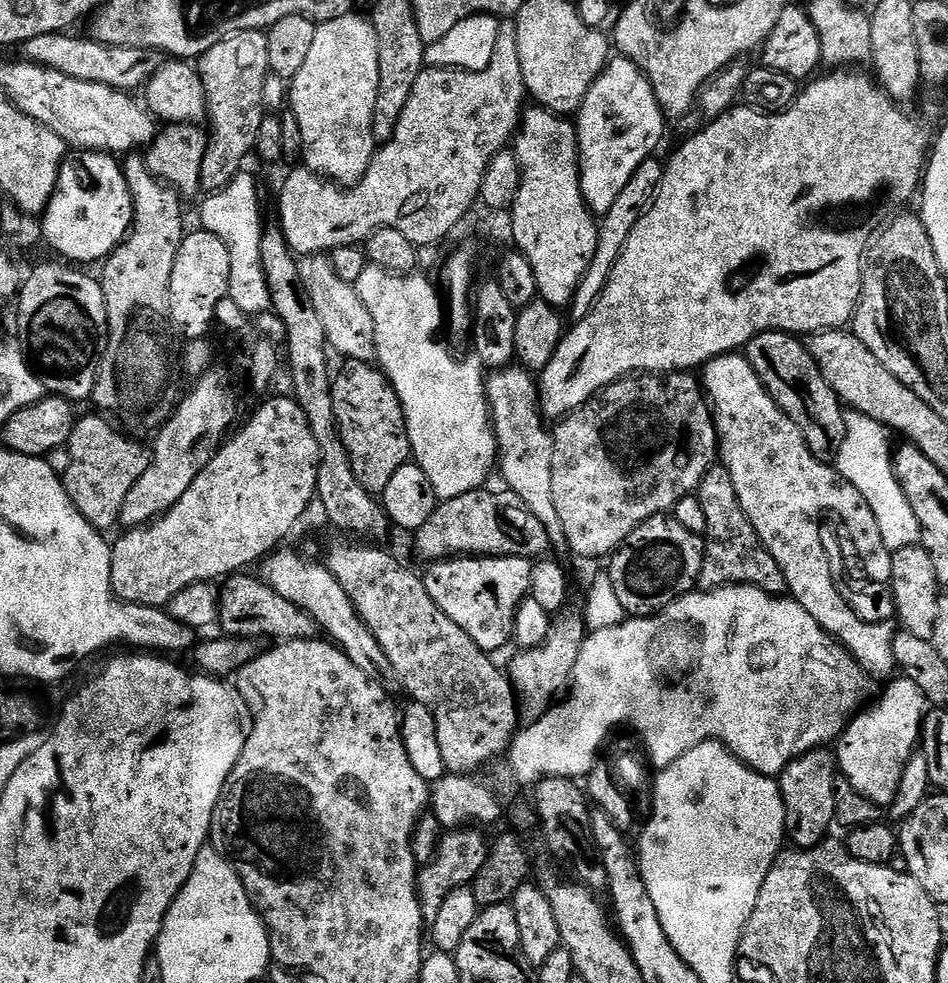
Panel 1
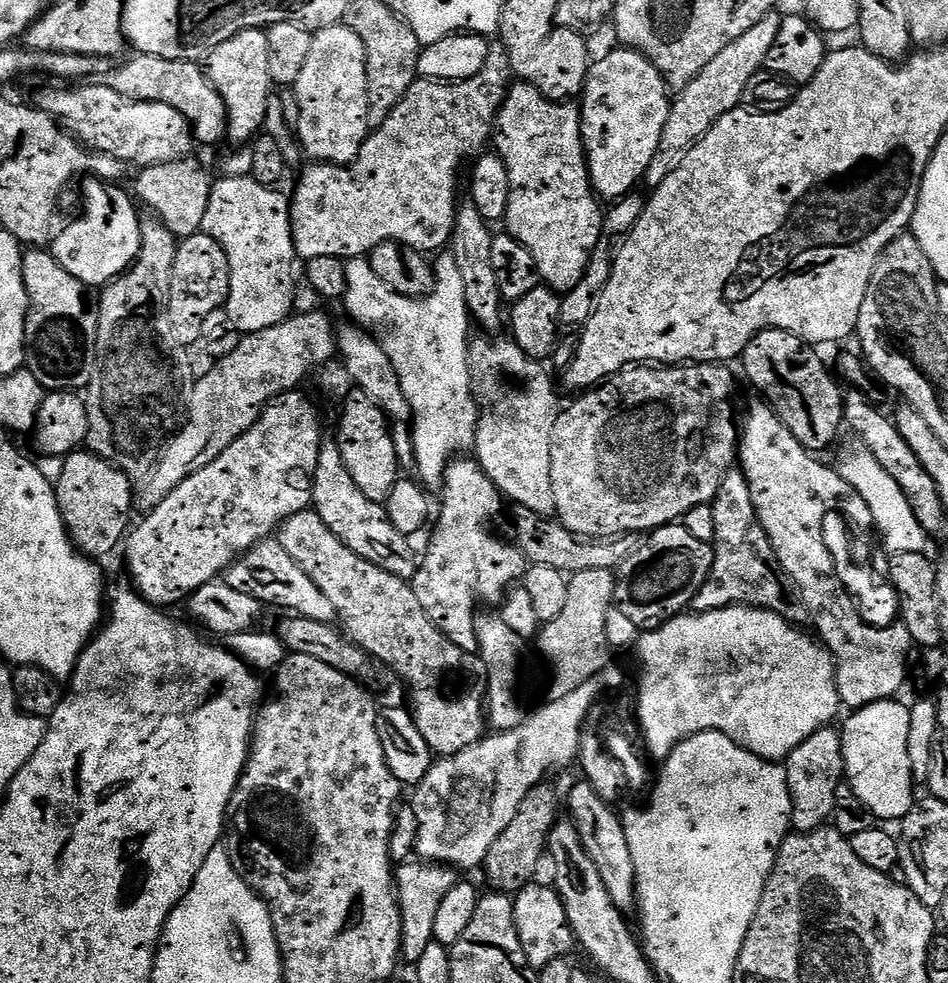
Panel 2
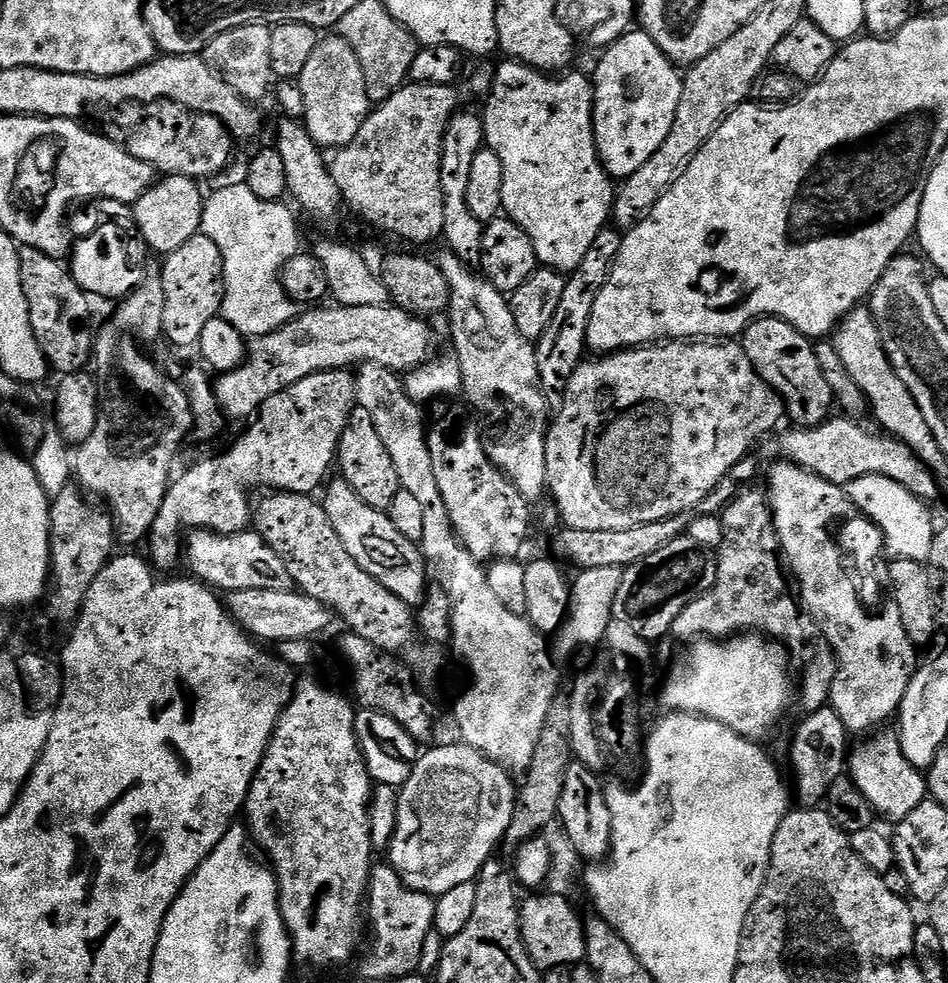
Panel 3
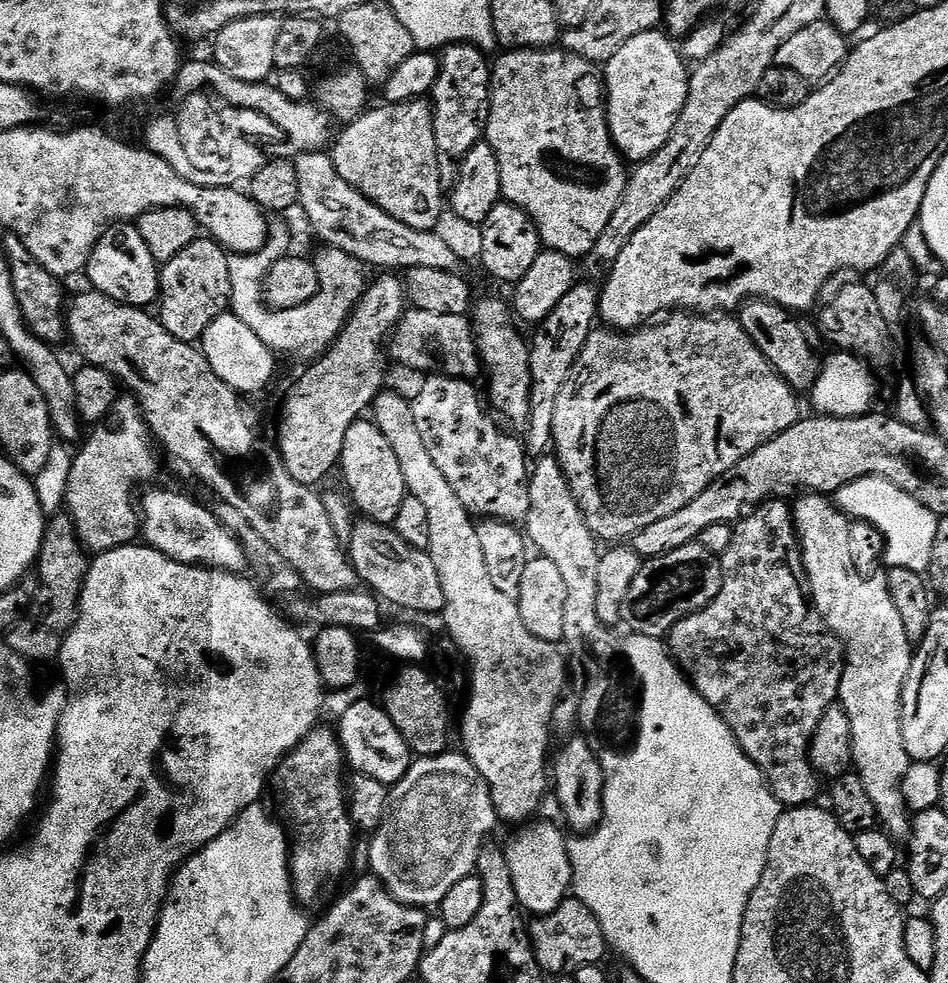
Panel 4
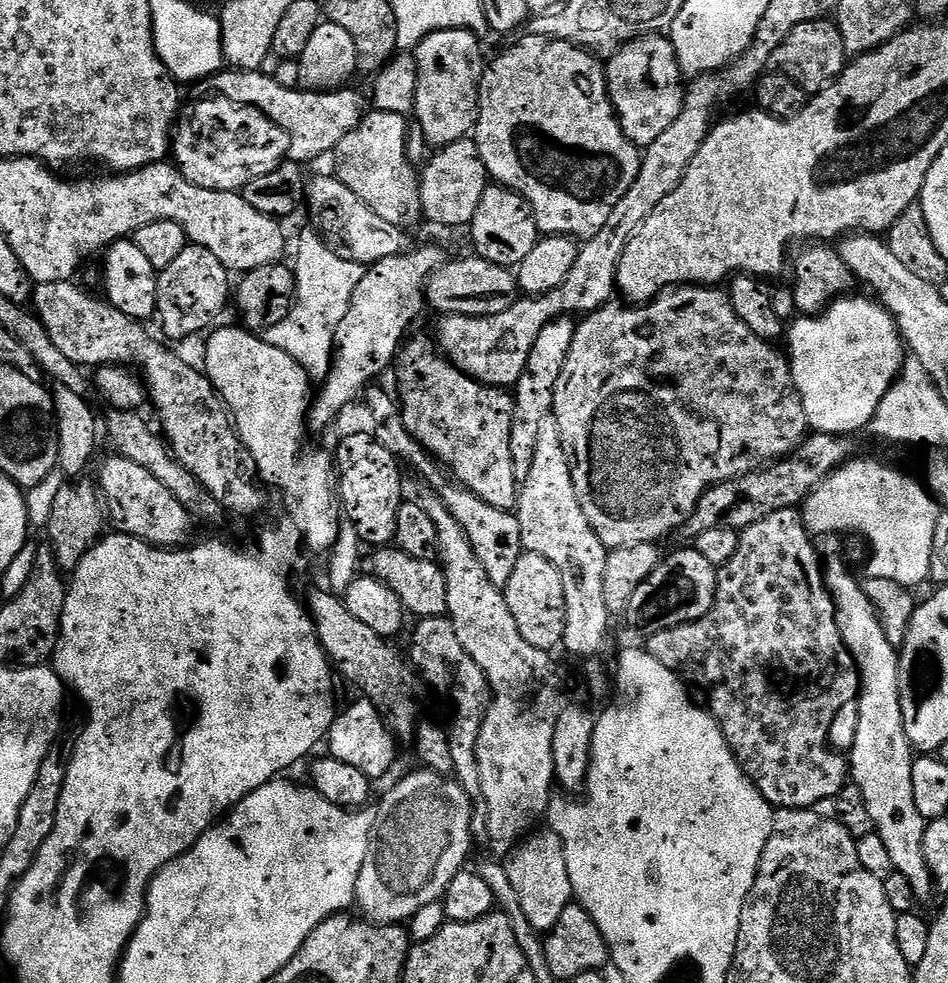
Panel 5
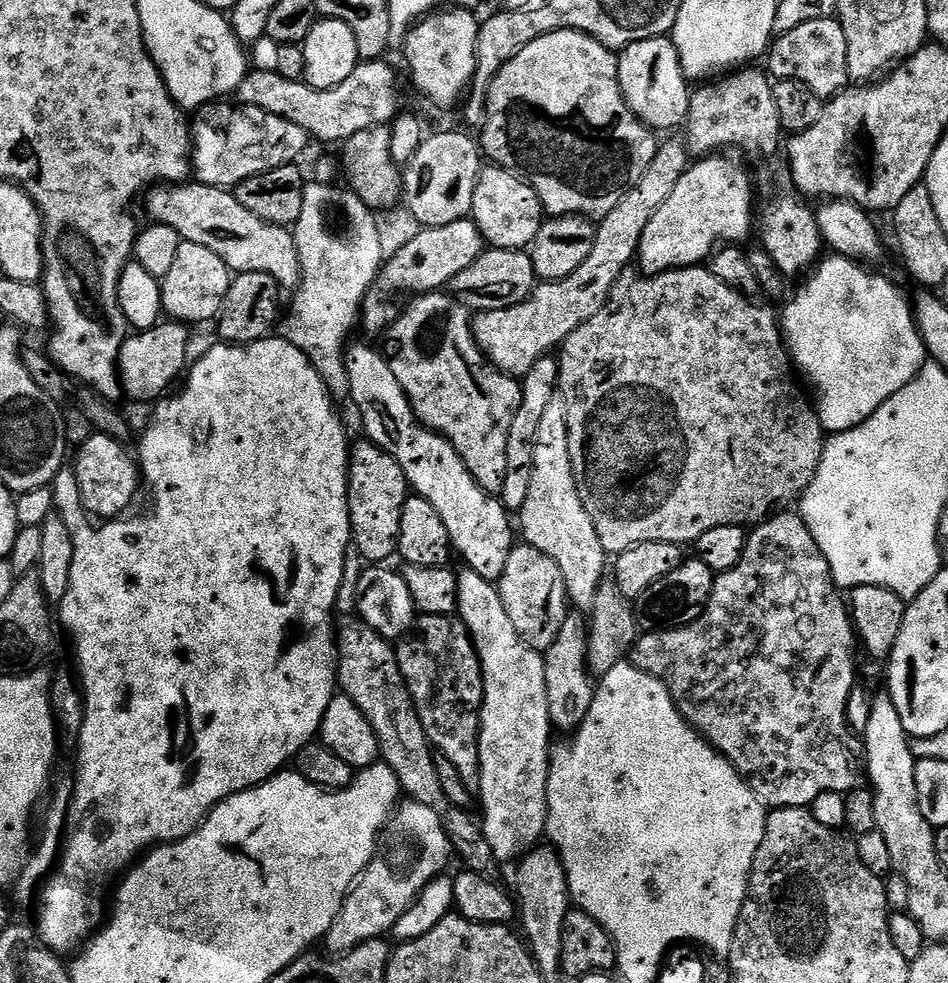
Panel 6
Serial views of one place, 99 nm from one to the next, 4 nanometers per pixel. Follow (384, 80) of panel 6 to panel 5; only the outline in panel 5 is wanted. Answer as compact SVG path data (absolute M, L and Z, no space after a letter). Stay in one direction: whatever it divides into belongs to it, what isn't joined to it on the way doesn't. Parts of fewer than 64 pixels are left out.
M221 70L211 77L210 84L217 88L225 100L256 108L264 112L279 128L286 130L292 140L291 159L304 166L307 160L335 153L338 142L360 125L366 115L366 100L351 86L339 87L333 91L301 91L300 88L278 86L275 75L267 71L241 72Z

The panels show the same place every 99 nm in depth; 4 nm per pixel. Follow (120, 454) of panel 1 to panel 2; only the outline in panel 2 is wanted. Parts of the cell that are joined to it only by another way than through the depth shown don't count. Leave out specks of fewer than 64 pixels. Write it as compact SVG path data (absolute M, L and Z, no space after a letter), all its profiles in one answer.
M77 450L64 457L62 478L54 486L58 510L69 537L89 557L101 558L121 547L122 541L130 531L128 515L134 508L133 477L123 467L99 456L91 450Z

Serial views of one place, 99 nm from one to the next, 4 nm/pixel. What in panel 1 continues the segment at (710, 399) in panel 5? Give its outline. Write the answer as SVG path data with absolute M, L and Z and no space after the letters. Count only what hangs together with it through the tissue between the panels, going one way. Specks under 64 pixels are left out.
M691 371L670 372L667 374L633 374L625 376L622 380L615 380L610 386L606 386L595 396L582 405L576 412L571 412L555 425L552 432L552 449L554 450L554 507L558 509L558 518L562 522L562 530L566 530L566 542L569 553L574 557L581 556L584 560L596 560L599 556L611 557L612 553L619 548L621 542L630 538L642 522L651 516L663 516L675 509L676 503L682 498L693 495L699 489L702 478L717 463L718 460L718 437L716 435L716 417L712 415L709 401L702 387L701 381L696 380Z

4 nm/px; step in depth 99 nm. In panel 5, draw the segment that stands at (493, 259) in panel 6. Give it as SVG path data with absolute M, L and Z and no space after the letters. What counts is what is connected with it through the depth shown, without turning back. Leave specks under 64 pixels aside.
M469 254L465 260L449 259L428 279L426 304L445 316L493 316L514 306L521 295L517 273L511 268L494 266L481 256Z

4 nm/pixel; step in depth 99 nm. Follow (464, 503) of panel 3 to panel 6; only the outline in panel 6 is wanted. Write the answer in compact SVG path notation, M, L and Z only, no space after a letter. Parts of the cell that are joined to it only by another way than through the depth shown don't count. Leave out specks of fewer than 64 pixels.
M426 292L409 300L386 329L388 341L382 351L390 370L408 396L416 419L445 436L482 490L498 494L506 483L506 442L510 422L522 402L521 381L498 371L485 358L476 341L473 317L455 296Z

